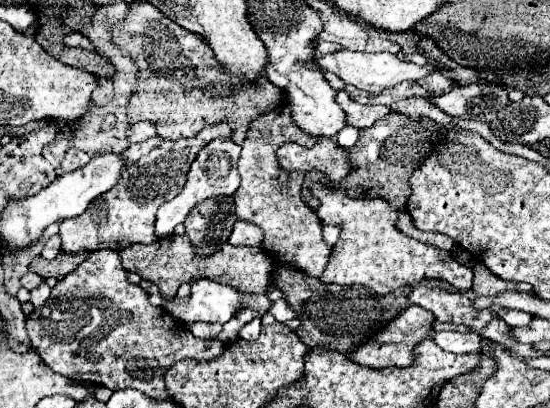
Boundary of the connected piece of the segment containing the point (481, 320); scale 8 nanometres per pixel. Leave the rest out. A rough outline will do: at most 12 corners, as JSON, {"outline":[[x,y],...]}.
{"outline":[[414,287],[410,303],[440,323],[482,331],[492,309],[476,311],[466,293]]}

